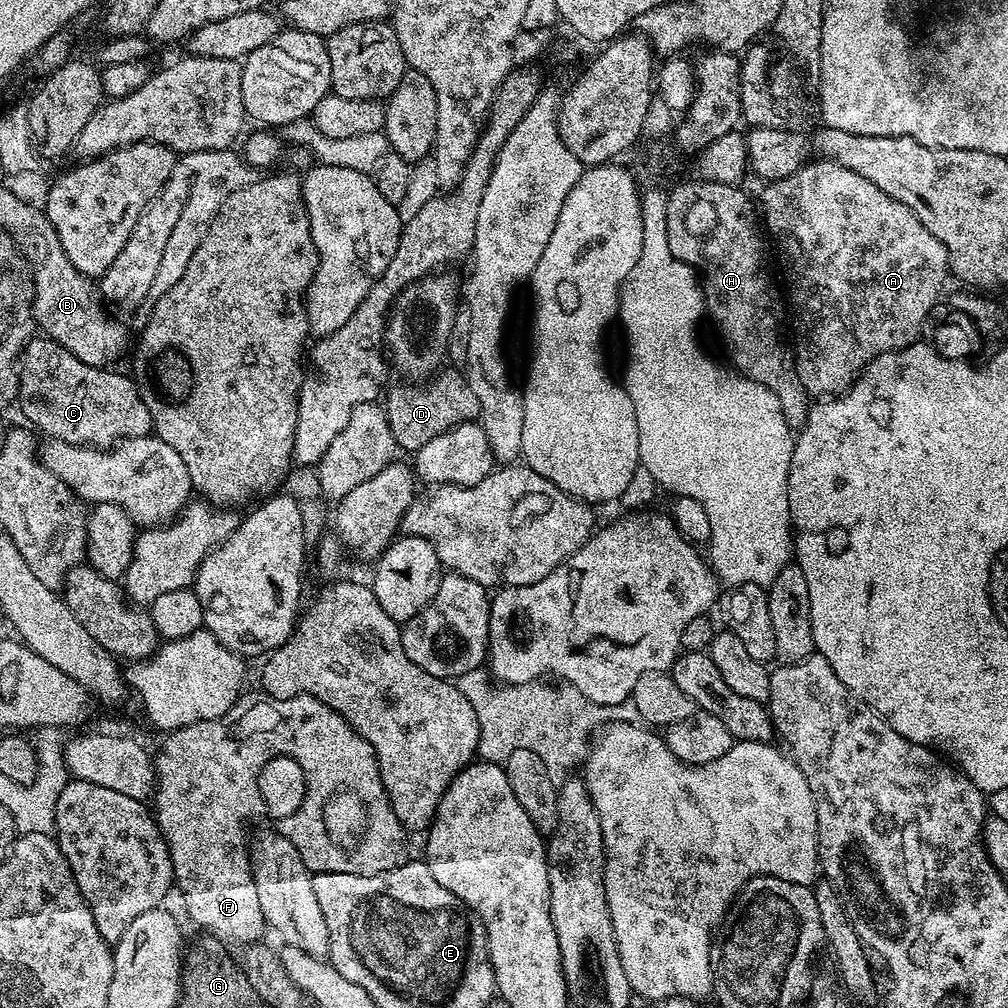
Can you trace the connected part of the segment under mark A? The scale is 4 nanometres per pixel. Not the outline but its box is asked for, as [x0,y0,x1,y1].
[762,160,950,398]

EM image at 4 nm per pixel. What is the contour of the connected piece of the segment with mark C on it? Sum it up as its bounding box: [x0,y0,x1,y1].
[18,338,153,450]

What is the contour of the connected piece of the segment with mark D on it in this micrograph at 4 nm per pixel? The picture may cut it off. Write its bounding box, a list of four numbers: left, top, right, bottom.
[382,370,480,454]

